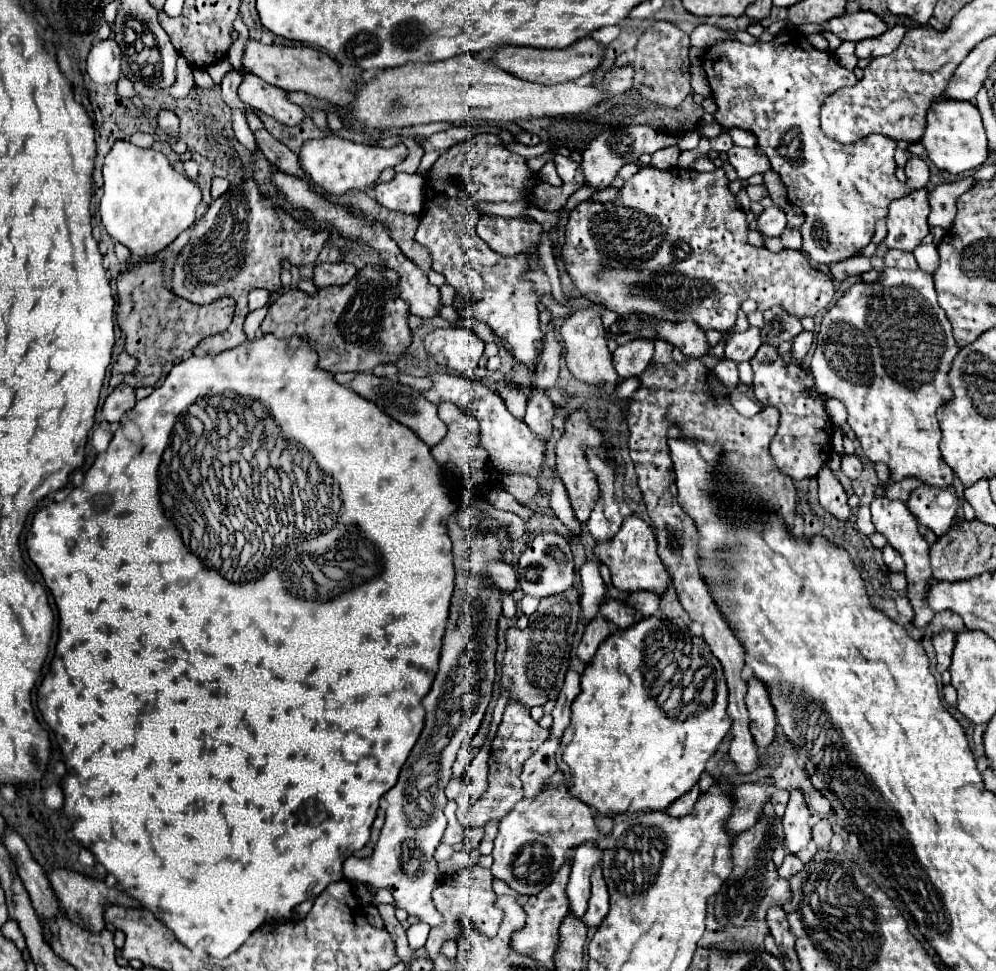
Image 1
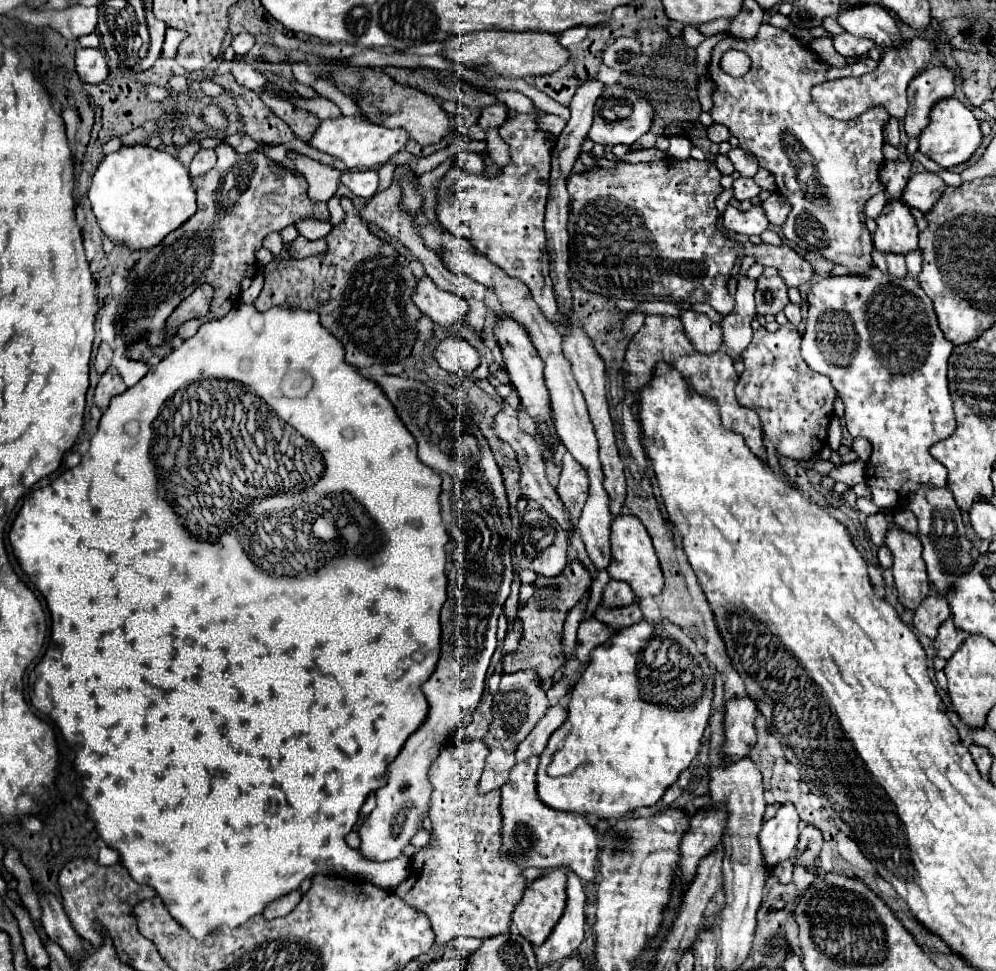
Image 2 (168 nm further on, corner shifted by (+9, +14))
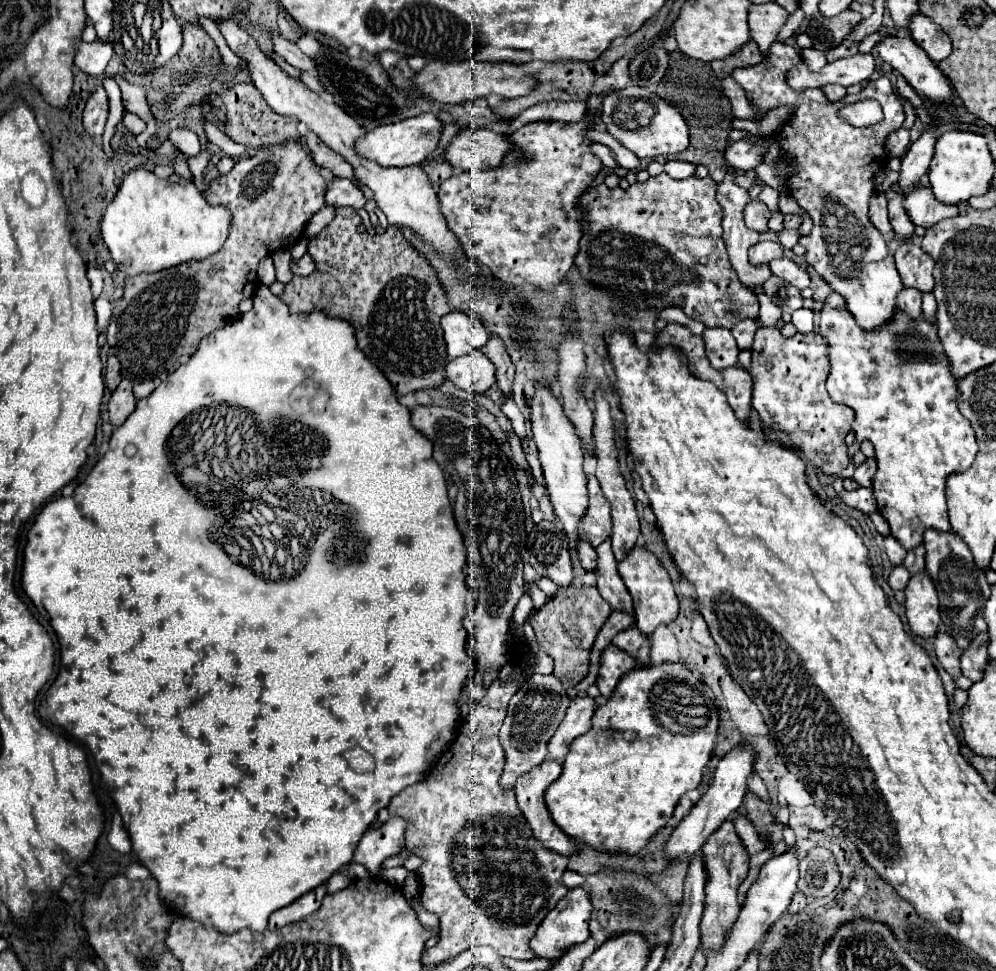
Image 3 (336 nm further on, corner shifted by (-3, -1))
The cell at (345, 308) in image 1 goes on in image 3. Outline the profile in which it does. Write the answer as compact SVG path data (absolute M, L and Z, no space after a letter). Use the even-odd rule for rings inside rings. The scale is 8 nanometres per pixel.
M338 208L332 224L308 244L308 252L326 254L326 262L318 262L316 272L310 276L294 276L286 284L280 300L288 304L292 314L310 314L318 310L326 312L328 318L340 318L350 322L356 332L358 348L388 378L388 382L398 394L436 388L444 380L446 366L446 348L440 328L440 316L444 316L444 312L450 312L448 298L444 296L444 290L438 284L436 272L430 268L428 260L422 258L406 242L406 238L396 226L388 226L382 234L376 236L360 232L360 226L362 218L356 210Z

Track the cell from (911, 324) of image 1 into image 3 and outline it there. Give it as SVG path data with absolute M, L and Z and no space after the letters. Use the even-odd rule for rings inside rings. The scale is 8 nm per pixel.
M824 306L820 310L820 336L828 342L828 394L834 402L846 404L856 412L852 428L856 432L856 440L870 440L876 448L878 470L872 490L878 502L878 512L888 520L892 536L896 536L902 546L910 550L922 542L926 528L950 530L946 476L952 472L968 470L978 452L978 444L968 420L958 410L958 380L952 374L948 356L942 348L942 340L938 338L938 326L926 316L914 320L906 312L896 310L894 320L890 320L888 324L874 330L864 330L856 324L856 318L848 312L848 308ZM922 324L930 334L920 330Z

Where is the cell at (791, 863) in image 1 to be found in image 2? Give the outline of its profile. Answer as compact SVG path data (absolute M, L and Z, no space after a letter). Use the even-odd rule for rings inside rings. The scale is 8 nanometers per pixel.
M787 860L785 863L780 863L778 867L776 867L776 875L778 875L778 879L780 879L780 883L788 884L792 881L794 864Z

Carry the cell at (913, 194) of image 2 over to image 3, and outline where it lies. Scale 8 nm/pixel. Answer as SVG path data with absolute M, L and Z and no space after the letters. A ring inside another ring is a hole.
M914 188L906 200L904 200L904 208L908 212L908 216L912 218L912 222L916 226L932 226L940 220L947 218L955 218L959 214L959 208L955 205L948 205L938 202L936 196L932 194L932 188Z

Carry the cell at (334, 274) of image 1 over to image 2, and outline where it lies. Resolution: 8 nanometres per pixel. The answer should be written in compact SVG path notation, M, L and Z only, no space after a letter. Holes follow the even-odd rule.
M298 235L290 243L290 257L294 257L294 259L304 259L304 257L310 257L310 255L320 255L324 251L326 251L326 241L324 239L308 241L302 235Z

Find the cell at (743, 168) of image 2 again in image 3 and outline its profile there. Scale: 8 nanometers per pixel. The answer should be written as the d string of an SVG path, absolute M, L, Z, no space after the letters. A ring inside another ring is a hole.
M754 178L754 182L756 182L756 186L760 186L762 188L762 192L760 192L760 200L774 212L774 210L778 210L778 206L776 206L776 200L778 200L778 192L772 188L772 186L768 186L768 184L762 184L762 180L760 178Z

